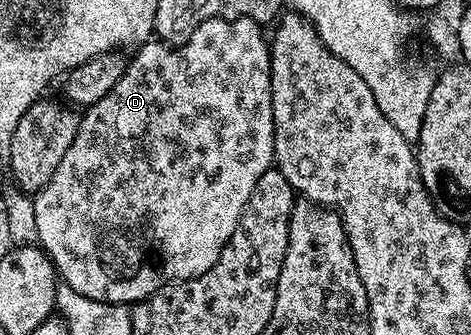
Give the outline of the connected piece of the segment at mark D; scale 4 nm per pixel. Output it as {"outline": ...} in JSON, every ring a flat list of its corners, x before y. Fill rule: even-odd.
{"outline":[[216,17,207,19,201,25,197,25,197,29,193,29,193,33,182,40,178,45,168,45,163,41,148,41,138,48,139,51,127,65,127,72,121,77,121,81,117,81,117,85,113,85,111,92,105,97,101,97,101,101,97,101,93,106,84,110,79,120,78,131,73,139,72,145,65,151,61,165,55,170,53,177,48,183,36,192,32,203,34,205,34,216,37,222,37,241,46,251,51,262,55,265,58,278,62,280,66,286,71,287,77,293,81,293,90,299,96,299,102,303,122,303,124,305,134,305,142,303,151,298,152,295,158,293,166,283,177,283,180,279,191,279,194,275,205,273,209,269,213,269,215,262,221,257,221,253,225,249,225,245,229,241,229,237,233,237,233,229,237,229,239,218,243,216,245,205,249,201,249,197,253,193,253,189,257,185,257,181,261,177,261,173,265,173,273,166,275,157,275,126,273,125,273,109,271,108,271,48,268,40,263,40,264,28,260,24,255,23,252,19,224,19]]}

